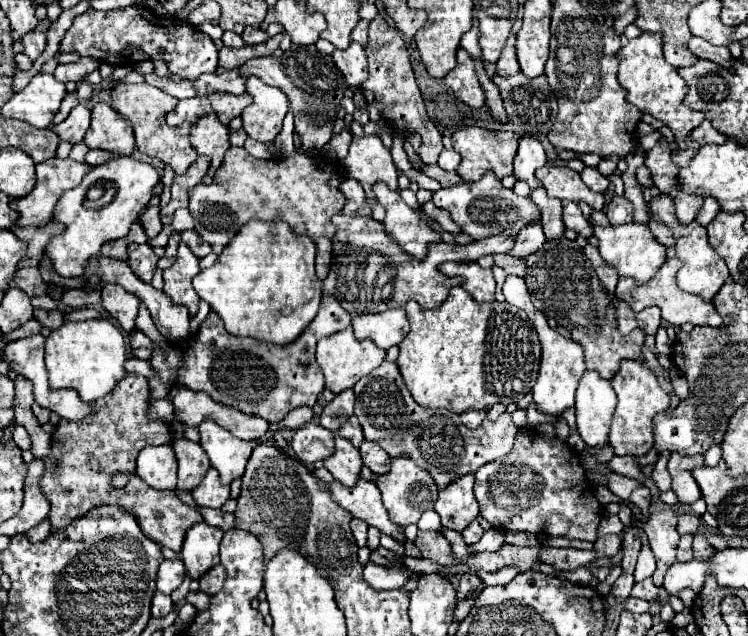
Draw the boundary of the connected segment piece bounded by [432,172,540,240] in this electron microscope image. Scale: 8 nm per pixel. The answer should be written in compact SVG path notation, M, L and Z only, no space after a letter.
M486 172L484 178L480 178L476 182L462 182L456 186L440 188L434 192L432 200L436 206L446 208L452 214L452 218L456 220L456 224L460 226L460 230L464 234L470 234L474 240L488 238L492 234L516 236L520 226L524 226L524 222L528 222L528 218L534 218L540 214L538 206L530 198L520 198L512 190L504 188L492 172Z

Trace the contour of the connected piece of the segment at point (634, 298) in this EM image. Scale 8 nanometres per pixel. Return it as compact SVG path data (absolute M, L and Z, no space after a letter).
M668 258L660 270L644 284L644 286L636 286L632 282L632 278L620 278L618 280L618 286L616 286L616 298L618 300L624 300L630 304L630 308L634 312L640 312L648 306L658 306L662 310L662 318L666 322L670 322L672 326L682 326L684 322L692 322L696 326L714 326L714 328L722 328L724 326L724 320L722 316L716 312L714 304L712 302L704 302L700 300L700 296L694 296L694 294L688 294L684 290L680 290L676 286L676 270L682 266L682 262L678 258Z

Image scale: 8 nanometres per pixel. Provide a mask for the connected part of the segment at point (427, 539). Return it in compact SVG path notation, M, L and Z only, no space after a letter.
M418 532L416 536L416 548L420 550L420 558L428 558L438 562L444 568L458 566L454 556L452 556L452 546L450 542L442 536L442 532Z

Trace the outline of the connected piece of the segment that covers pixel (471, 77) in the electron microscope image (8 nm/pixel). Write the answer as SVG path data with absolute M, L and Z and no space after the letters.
M458 48L456 60L458 60L456 68L450 70L444 76L446 86L454 92L454 96L458 100L466 102L472 108L482 108L484 102L486 102L486 96L484 96L484 90L480 86L480 80L478 80L472 56L464 48Z

